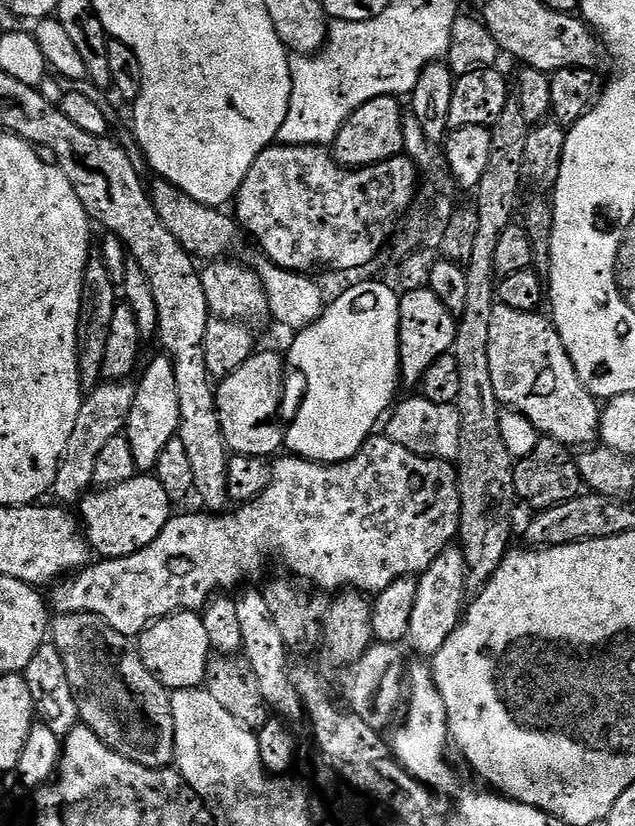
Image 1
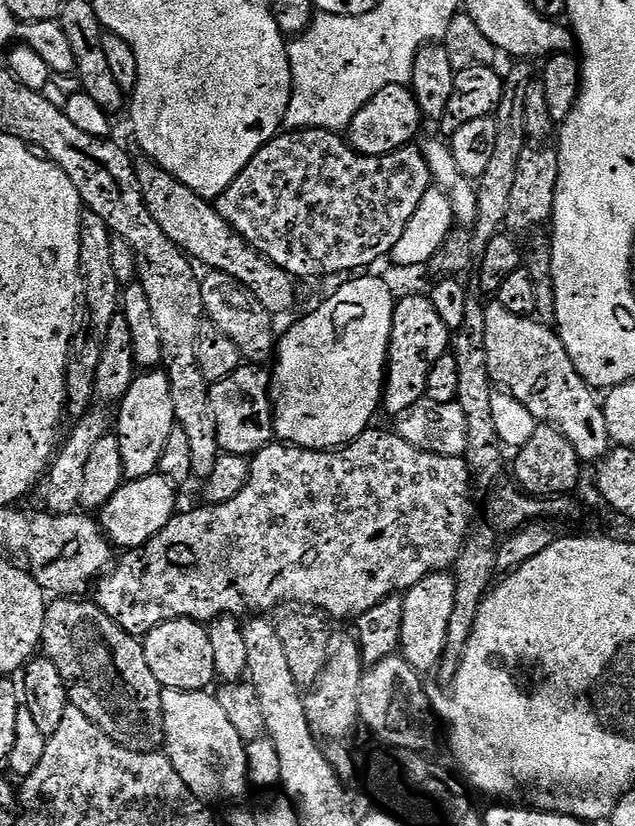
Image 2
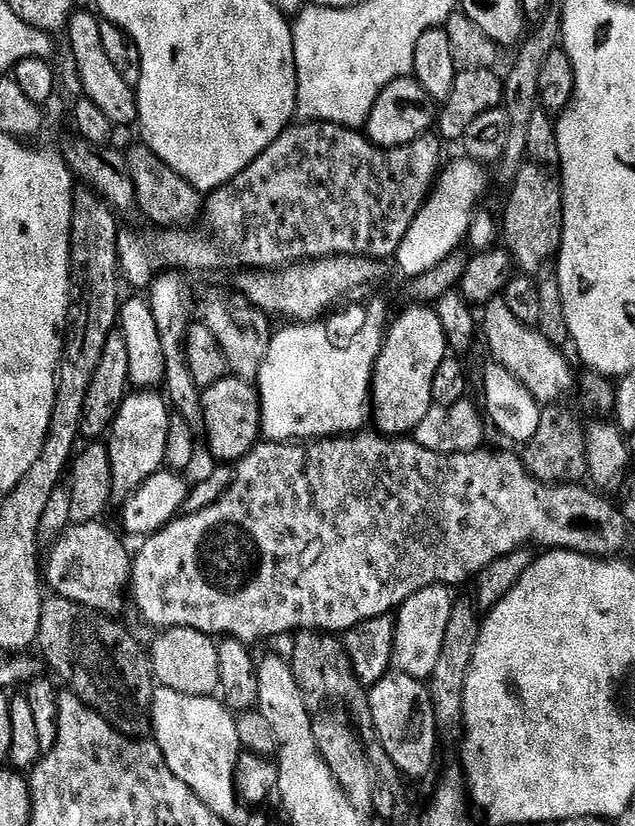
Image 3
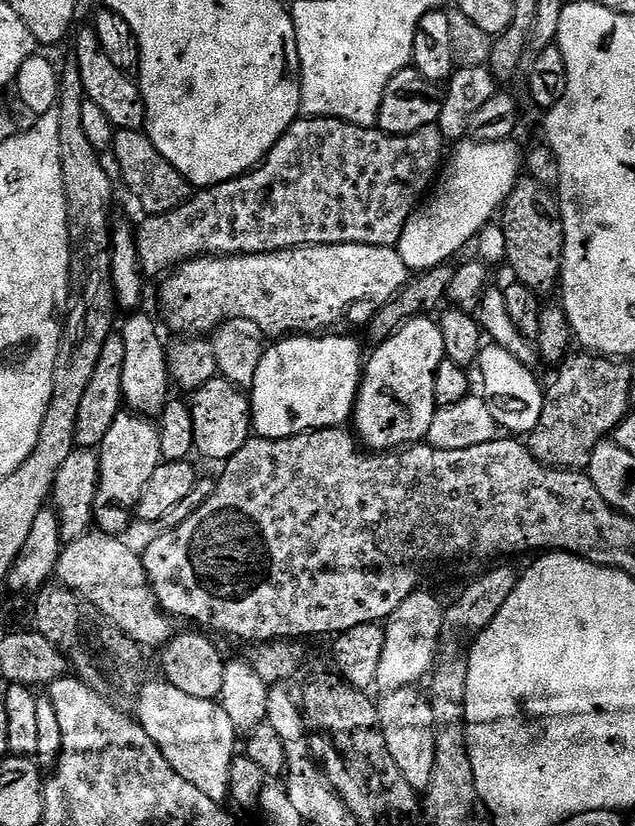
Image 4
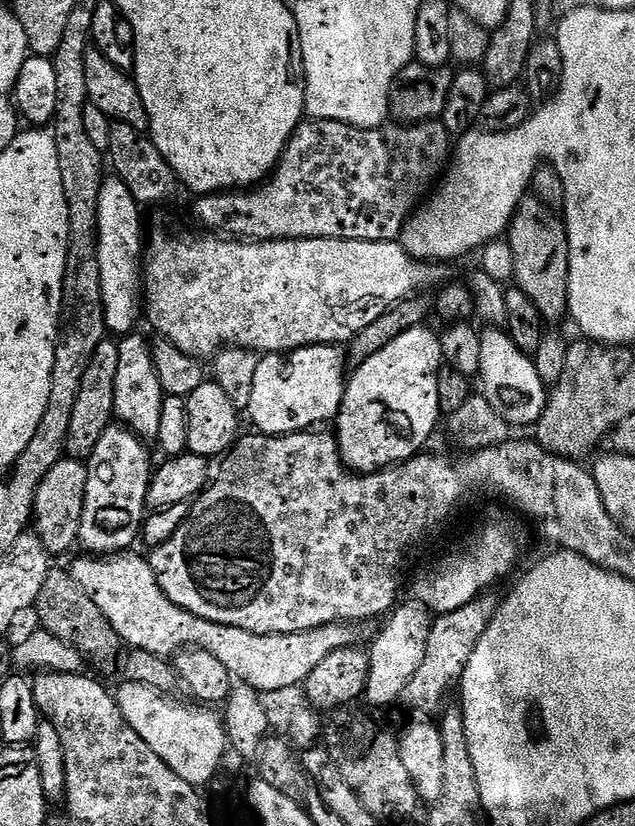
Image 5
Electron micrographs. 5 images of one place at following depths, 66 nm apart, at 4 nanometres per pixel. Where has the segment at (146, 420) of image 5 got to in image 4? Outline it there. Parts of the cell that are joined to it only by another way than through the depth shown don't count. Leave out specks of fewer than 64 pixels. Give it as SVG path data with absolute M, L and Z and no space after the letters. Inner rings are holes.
M132 314L124 324L124 329L119 329L126 354L122 369L122 398L123 407L133 414L145 418L159 417L160 411L167 406L170 399L170 381L168 378L168 349L166 340L160 337L156 324L148 316Z

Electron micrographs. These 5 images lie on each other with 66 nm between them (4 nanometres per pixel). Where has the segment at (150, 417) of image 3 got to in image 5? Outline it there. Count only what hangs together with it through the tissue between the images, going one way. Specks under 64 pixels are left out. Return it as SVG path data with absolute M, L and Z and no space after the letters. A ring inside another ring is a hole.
M110 426L98 438L98 446L94 446L94 454L88 457L86 467L86 502L82 506L82 522L80 523L79 547L85 553L95 554L101 558L115 556L129 551L132 543L141 539L141 528L146 517L148 487L152 481L154 463L148 457L145 441L135 436L123 426Z

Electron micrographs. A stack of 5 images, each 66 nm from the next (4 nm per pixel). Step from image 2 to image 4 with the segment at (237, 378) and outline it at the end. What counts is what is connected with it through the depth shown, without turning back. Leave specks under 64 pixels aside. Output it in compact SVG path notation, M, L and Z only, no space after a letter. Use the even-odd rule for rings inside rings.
M219 378L206 382L206 386L191 393L190 407L194 418L197 457L205 456L208 460L226 462L234 454L238 454L238 450L242 450L248 440L253 439L251 399L230 382Z

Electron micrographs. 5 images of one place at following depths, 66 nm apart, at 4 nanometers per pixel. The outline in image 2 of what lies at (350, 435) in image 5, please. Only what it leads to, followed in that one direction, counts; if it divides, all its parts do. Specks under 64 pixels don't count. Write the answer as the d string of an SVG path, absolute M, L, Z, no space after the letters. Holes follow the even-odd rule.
M400 296L396 301L392 333L388 347L388 366L384 377L382 393L383 411L388 411L392 418L409 412L419 400L425 399L426 378L438 358L449 355L450 329L442 322L434 302L427 296Z

